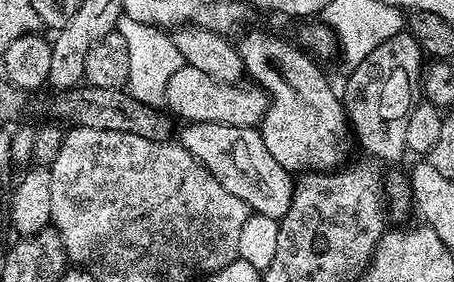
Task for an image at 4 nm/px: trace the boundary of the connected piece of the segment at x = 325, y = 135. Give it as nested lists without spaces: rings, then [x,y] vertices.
[[[266,31],[248,32],[237,41],[236,48],[245,74],[251,75],[268,96],[269,103],[258,126],[268,153],[291,173],[330,171],[334,165],[339,166],[350,135],[349,120],[339,92],[330,88],[319,64],[299,46],[293,47]]]

